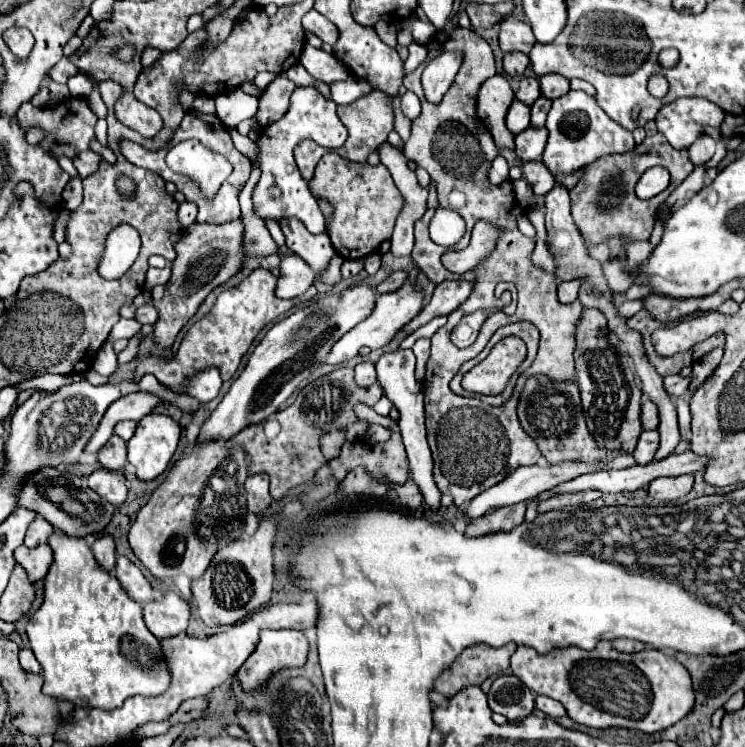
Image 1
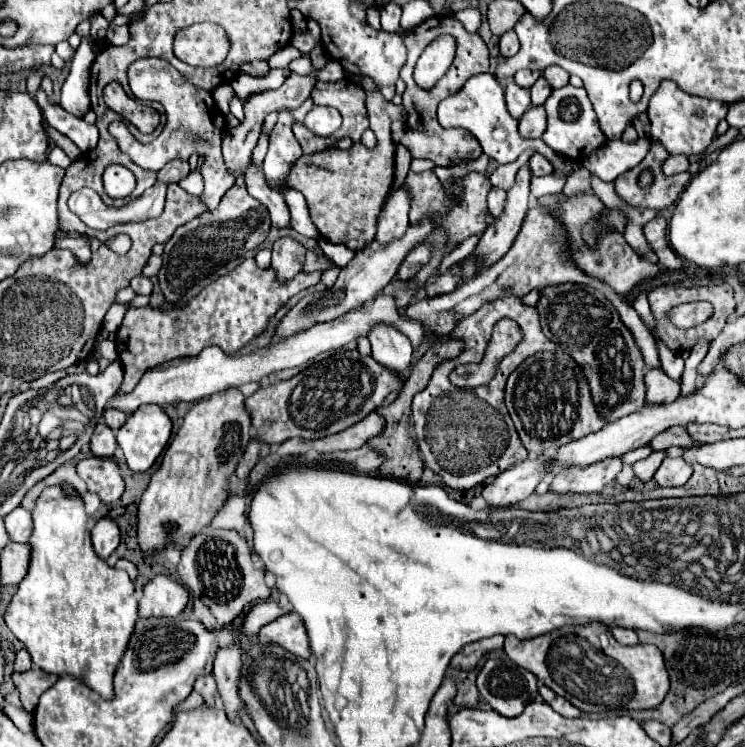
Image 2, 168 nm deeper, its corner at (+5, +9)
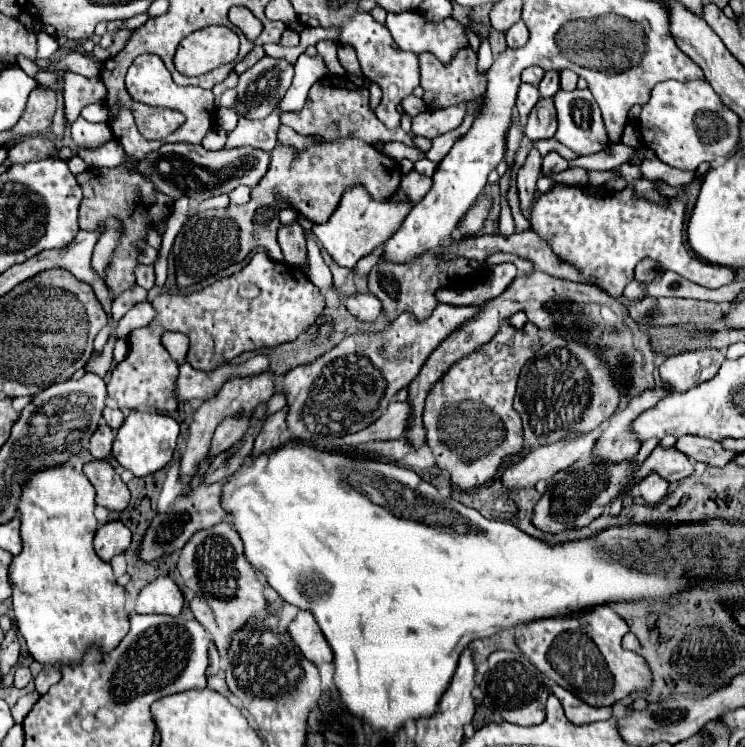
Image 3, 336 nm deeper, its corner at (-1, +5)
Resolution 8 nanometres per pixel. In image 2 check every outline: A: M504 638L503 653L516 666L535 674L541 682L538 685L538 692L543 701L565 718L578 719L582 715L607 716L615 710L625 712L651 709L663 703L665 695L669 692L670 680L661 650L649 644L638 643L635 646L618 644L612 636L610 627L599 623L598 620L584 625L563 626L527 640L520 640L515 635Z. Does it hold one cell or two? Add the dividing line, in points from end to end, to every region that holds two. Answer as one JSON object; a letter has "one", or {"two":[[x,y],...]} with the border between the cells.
{"A":{"two":[[540,683],[547,685],[558,695],[570,701],[582,714]]}}

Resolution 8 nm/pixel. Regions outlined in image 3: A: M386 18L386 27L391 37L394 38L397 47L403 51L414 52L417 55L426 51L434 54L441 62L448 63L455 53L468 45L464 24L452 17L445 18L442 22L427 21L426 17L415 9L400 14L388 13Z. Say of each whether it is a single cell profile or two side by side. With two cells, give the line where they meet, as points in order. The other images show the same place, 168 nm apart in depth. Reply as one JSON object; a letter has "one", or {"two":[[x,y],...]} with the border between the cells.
{"A":"one"}

